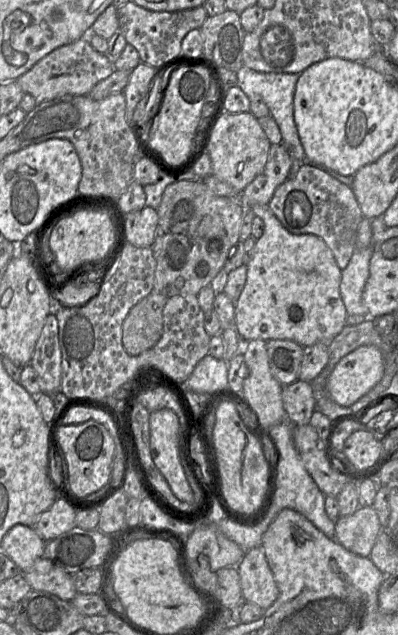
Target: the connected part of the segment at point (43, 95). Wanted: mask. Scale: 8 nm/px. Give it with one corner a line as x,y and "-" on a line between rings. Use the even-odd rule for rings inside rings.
87,36
56,48
16,81
24,93
35,98
38,105
64,95
88,95
96,84
110,76
114,70
114,63
106,54
96,51

